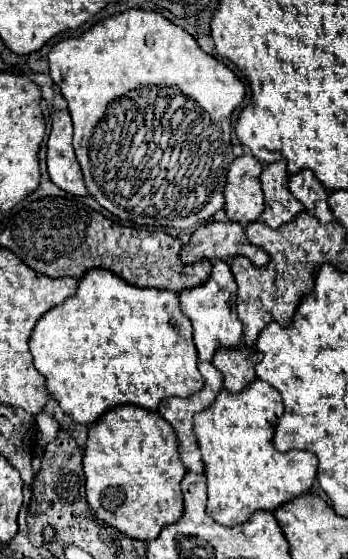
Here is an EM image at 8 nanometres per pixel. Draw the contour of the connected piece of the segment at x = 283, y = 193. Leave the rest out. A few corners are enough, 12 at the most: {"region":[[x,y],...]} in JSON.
{"region":[[285,160],[265,166],[261,220],[273,230],[305,210],[289,192]]}

